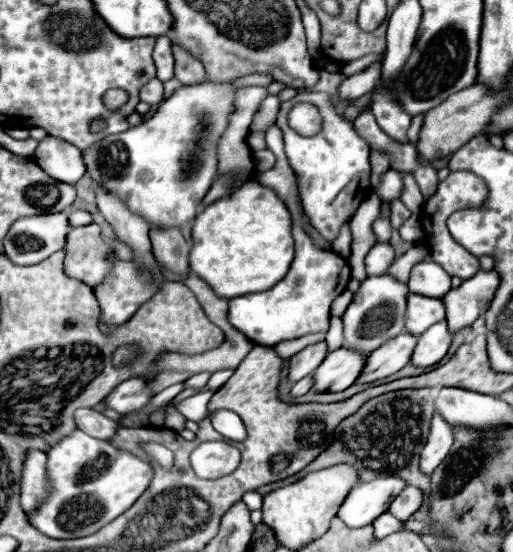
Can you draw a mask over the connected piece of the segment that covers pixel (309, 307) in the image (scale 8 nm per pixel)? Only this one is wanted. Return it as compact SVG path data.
M272 124L266 130L266 144L276 154L278 162L272 170L262 172L258 176L258 182L272 188L276 196L288 206L292 216L292 238L294 238L294 260L290 264L288 274L270 290L260 294L246 294L240 298L230 300L228 320L230 324L246 334L246 338L260 346L276 346L284 340L296 340L306 334L316 332L328 332L330 324L330 304L338 294L342 294L350 280L350 268L344 258L340 258L332 250L320 250L314 246L314 242L308 238L308 234L302 230L302 214L300 214L300 198L296 188L296 176L292 174L286 156L284 156L284 144L282 144L282 130Z

